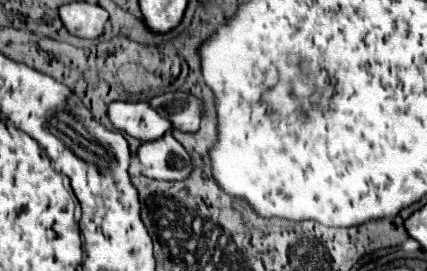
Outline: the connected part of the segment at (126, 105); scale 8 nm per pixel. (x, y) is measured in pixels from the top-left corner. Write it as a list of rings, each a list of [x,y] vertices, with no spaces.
[[[110,102],[106,106],[106,116],[116,130],[142,142],[156,140],[172,130],[172,124],[166,118],[160,118],[146,102]]]

